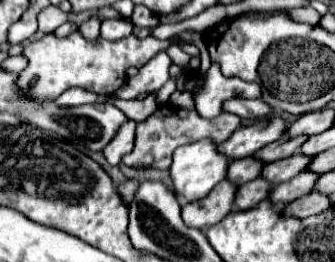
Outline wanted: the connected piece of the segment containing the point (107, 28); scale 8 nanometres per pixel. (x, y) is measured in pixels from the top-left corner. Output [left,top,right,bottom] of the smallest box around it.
[101,16,133,40]

